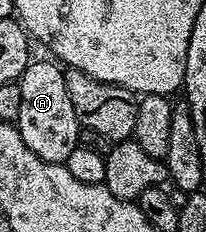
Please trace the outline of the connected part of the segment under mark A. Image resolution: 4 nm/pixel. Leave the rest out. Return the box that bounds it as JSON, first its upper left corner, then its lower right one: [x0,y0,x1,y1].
[16,60,80,164]

